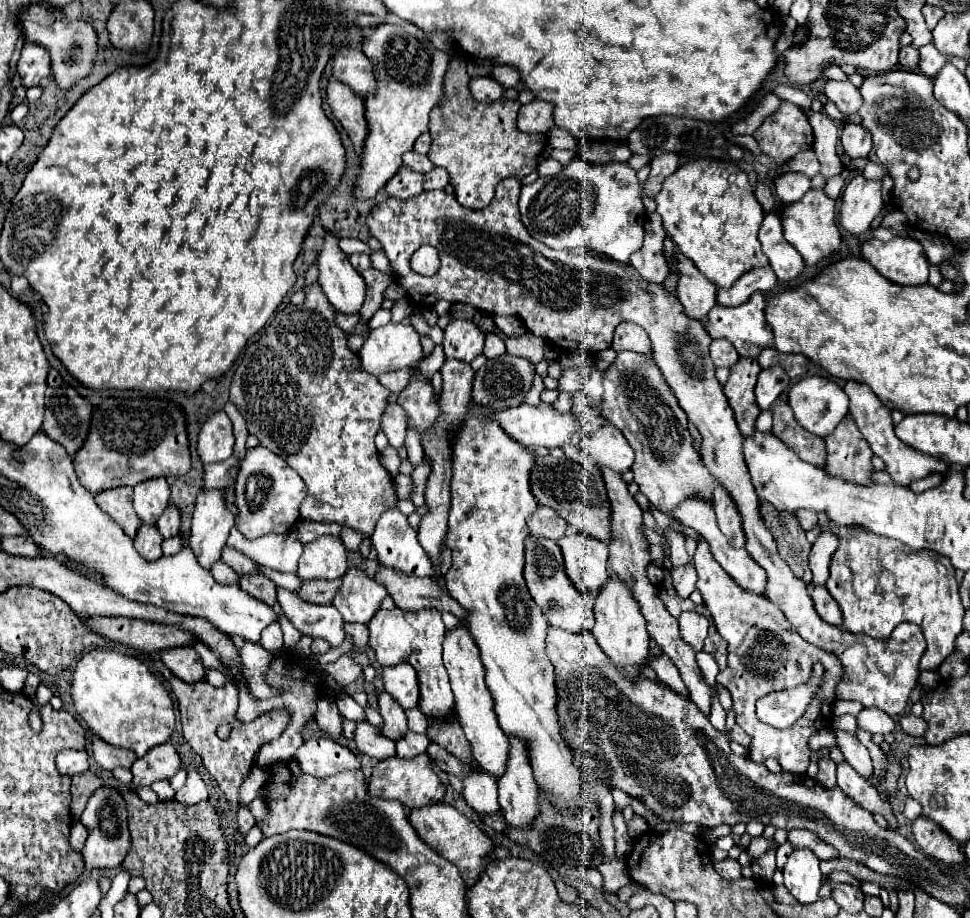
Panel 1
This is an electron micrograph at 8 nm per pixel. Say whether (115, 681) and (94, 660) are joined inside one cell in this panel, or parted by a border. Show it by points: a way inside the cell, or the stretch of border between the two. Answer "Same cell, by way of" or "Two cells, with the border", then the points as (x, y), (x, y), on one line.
Same cell, by way of (110, 683), (96, 679)

